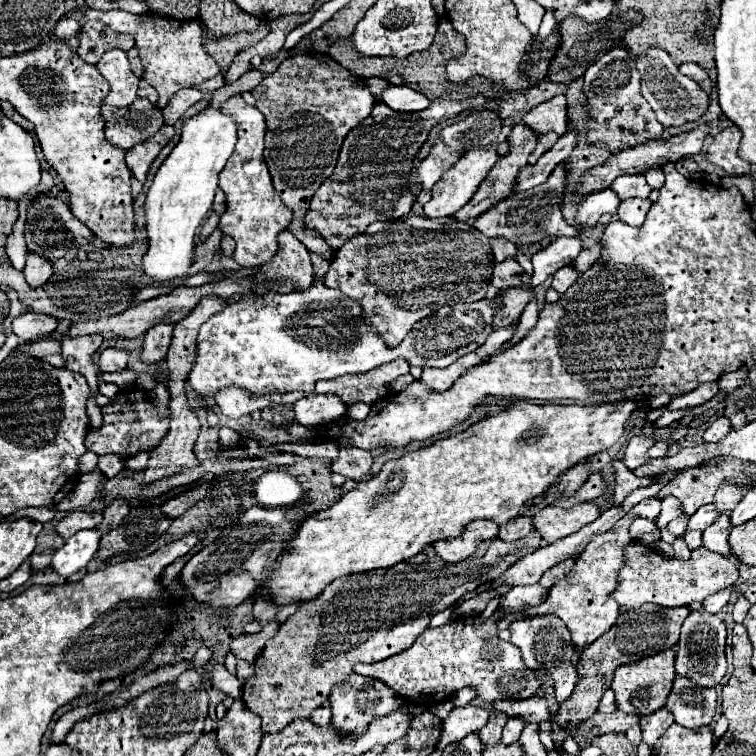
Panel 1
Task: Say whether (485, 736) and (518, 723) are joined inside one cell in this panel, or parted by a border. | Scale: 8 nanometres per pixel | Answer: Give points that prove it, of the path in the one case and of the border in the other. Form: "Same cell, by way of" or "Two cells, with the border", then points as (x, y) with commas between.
Two cells, with the border (501, 741), (503, 729), (504, 726), (507, 724), (509, 717)

